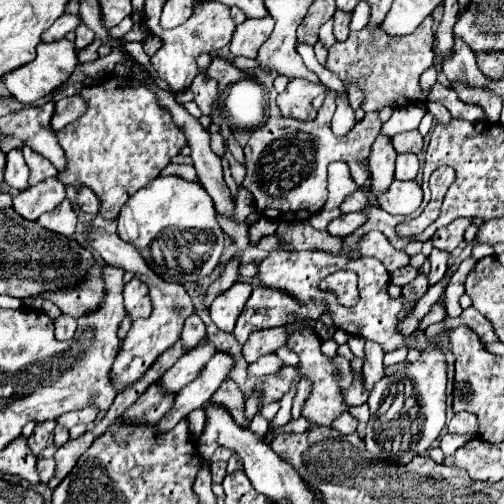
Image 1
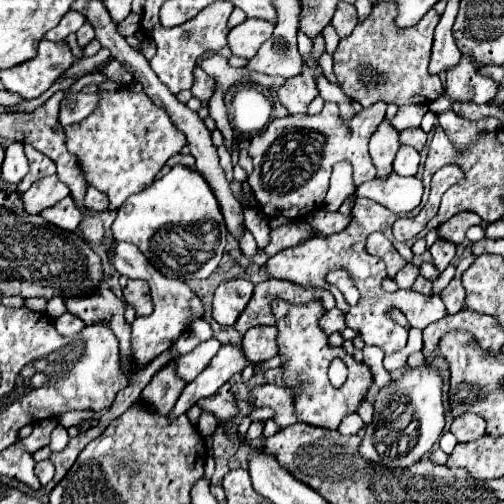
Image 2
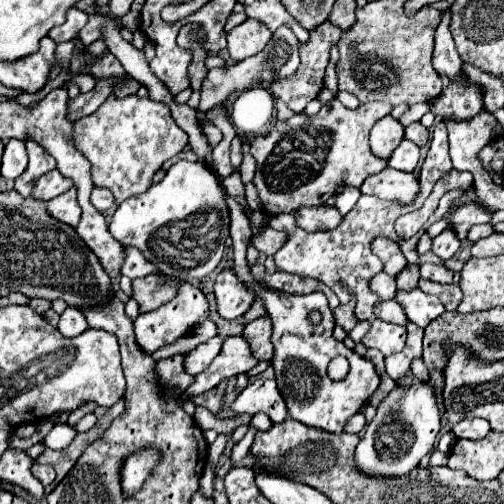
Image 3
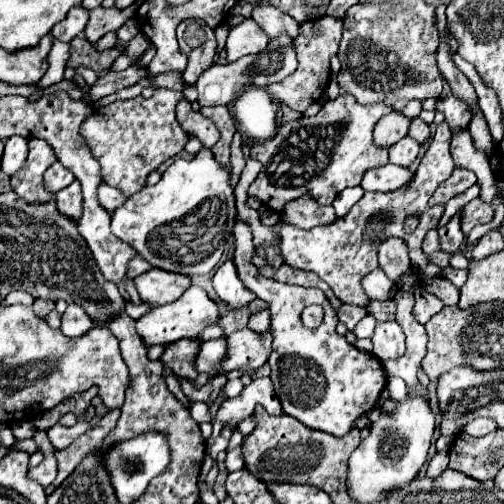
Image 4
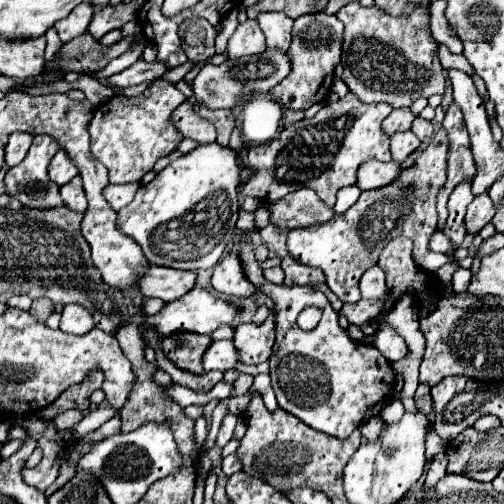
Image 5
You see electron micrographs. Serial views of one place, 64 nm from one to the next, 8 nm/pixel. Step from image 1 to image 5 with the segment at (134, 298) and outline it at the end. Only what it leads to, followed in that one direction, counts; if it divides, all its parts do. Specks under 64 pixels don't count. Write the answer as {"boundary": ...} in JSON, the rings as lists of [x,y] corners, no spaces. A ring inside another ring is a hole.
{"boundary":[[[150,266],[150,270],[138,282],[138,288],[148,298],[162,298],[164,302],[172,302],[184,296],[188,288],[194,288],[194,282],[196,272]]]}

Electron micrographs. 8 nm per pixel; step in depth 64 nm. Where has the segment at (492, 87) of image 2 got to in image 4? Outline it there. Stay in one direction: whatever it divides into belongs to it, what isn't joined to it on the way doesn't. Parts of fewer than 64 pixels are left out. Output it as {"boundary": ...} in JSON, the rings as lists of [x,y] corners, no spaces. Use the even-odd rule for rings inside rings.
{"boundary":[[[448,94],[448,96],[442,96],[436,110],[440,110],[444,116],[446,116],[446,124],[450,126],[450,130],[460,130],[460,128],[466,128],[468,126],[468,120],[470,120],[470,112],[466,108],[464,102],[460,102],[454,94]]]}

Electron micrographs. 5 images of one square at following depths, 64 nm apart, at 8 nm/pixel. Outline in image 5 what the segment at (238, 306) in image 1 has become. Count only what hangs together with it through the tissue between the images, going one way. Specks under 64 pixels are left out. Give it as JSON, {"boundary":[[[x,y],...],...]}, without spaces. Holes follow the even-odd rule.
{"boundary":[[[228,254],[222,262],[216,264],[212,274],[212,286],[228,296],[240,298],[246,298],[254,292],[252,284],[248,284],[248,278],[244,276],[244,266],[238,254]]]}

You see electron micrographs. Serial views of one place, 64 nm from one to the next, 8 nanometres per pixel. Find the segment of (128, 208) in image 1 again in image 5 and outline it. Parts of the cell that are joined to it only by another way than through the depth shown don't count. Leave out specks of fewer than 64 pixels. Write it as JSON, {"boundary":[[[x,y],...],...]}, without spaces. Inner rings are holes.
{"boundary":[[[198,144],[192,152],[170,162],[150,184],[140,186],[134,200],[118,212],[118,228],[132,236],[152,266],[168,266],[180,270],[206,270],[212,268],[226,244],[232,240],[232,232],[238,220],[238,184],[240,184],[240,158],[230,146]]]}

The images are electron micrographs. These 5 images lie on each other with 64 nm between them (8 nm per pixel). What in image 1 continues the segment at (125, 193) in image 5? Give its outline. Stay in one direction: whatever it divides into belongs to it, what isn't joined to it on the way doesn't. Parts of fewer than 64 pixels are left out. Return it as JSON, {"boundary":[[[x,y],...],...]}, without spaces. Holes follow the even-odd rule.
{"boundary":[[[84,186],[78,188],[78,204],[80,204],[80,210],[88,214],[100,212],[100,198],[90,188],[84,188]]]}

